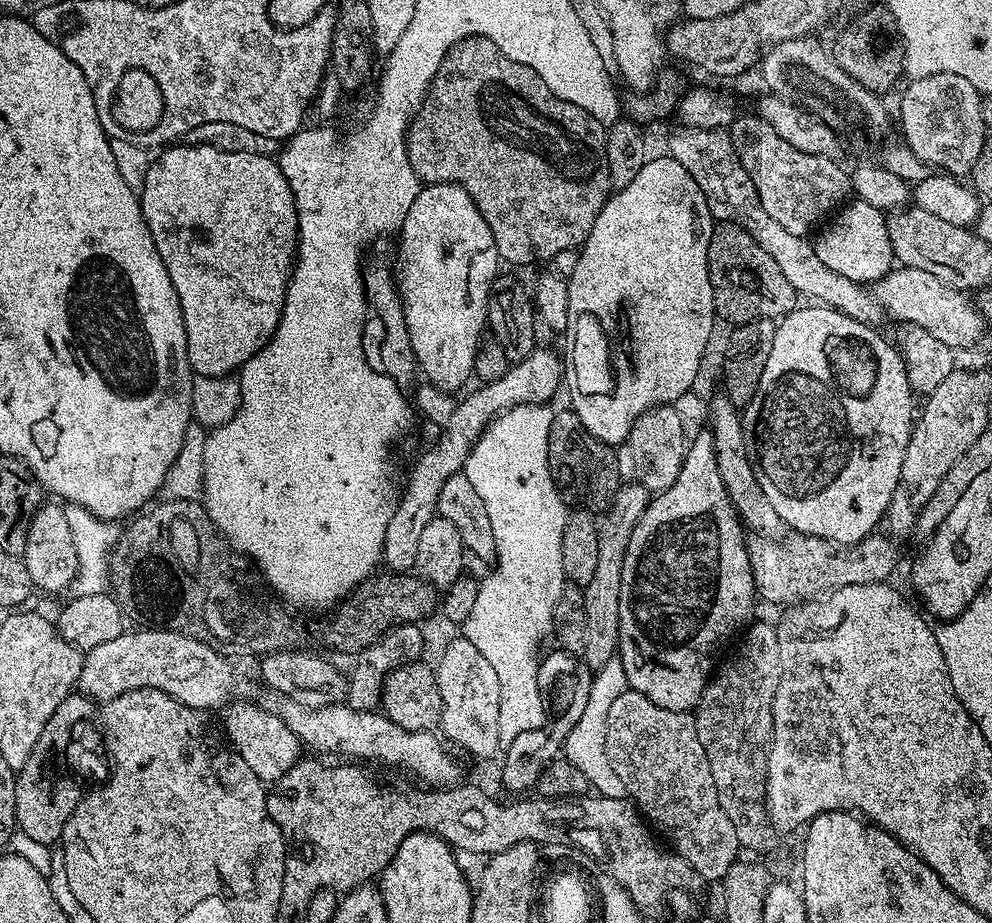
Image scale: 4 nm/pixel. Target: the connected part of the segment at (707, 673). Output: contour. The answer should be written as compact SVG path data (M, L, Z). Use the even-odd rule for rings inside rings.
M703 431L693 440L691 437L680 477L674 486L655 493L649 499L648 507L630 534L626 558L622 558L618 664L620 660L624 676L628 679L627 687L631 691L650 698L654 706L675 712L692 712L700 704L704 688L714 672L711 656L740 623L743 625L749 619L748 611L756 596L746 532L740 517L736 515L736 507L728 497L722 474L718 474L711 431Z

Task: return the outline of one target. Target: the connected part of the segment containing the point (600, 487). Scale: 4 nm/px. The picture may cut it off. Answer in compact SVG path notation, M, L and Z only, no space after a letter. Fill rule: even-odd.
M571 408L557 409L550 424L548 442L548 465L556 487L565 497L577 500L579 507L592 514L603 513L616 497L620 489L622 477L616 469L616 456L613 445L603 444L594 438L585 427L575 411Z

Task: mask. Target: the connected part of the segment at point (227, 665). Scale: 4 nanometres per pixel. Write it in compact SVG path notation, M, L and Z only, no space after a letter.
M145 627L143 630L136 631L140 632L126 630L111 642L102 642L100 646L94 646L89 652L83 653L84 661L80 671L79 691L94 701L103 702L118 698L118 694L126 694L130 690L157 688L186 706L205 710L220 707L223 709L233 699L231 696L236 688L236 672L232 669L233 661L229 657L220 655L210 646L186 634L168 632L165 628Z

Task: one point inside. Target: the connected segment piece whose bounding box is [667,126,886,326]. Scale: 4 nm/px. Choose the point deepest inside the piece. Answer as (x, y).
(707, 154)

